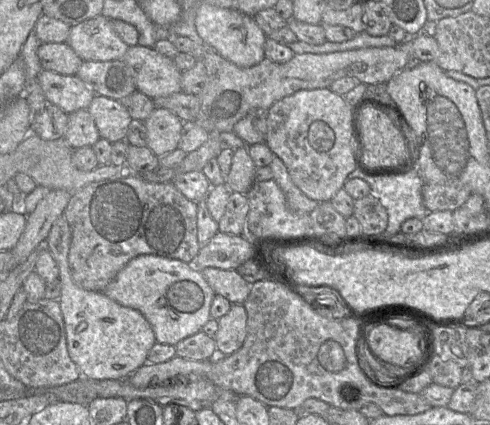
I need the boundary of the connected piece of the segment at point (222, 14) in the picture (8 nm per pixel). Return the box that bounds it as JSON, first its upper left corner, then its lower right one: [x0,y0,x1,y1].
[195,1,267,67]

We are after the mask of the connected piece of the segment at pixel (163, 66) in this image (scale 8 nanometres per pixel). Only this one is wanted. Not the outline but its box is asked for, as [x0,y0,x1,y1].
[122,46,182,99]

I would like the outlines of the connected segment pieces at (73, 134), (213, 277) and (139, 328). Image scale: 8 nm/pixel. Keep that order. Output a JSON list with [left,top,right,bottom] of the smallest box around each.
[[64,109,99,149],[201,267,250,304],[45,215,156,379]]

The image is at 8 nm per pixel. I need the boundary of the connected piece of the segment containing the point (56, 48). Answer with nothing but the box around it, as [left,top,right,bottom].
[37,43,83,75]

